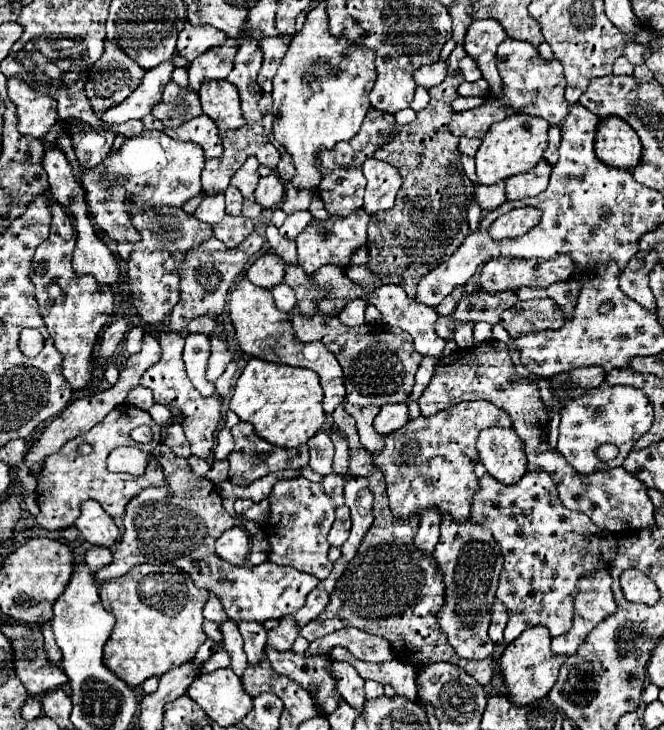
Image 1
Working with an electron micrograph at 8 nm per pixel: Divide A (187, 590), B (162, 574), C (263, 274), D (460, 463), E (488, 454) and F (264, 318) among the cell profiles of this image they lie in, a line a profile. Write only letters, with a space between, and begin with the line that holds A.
A B
C
D
E
F

